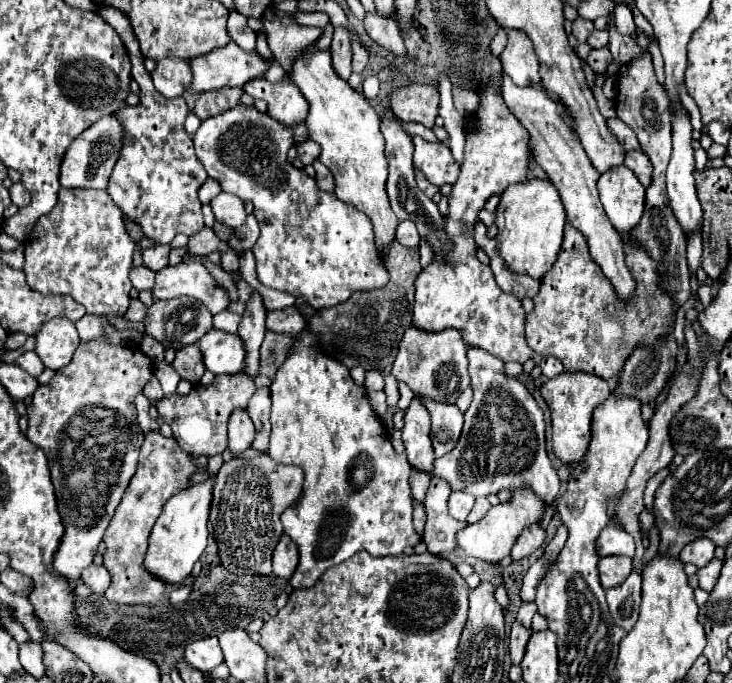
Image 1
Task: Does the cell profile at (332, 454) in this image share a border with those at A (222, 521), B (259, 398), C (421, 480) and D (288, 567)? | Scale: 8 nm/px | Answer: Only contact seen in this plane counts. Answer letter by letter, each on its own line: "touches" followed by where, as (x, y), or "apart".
A: touches (301, 486)
B: touches (269, 419)
C: touches (409, 486)
D: touches (298, 552)

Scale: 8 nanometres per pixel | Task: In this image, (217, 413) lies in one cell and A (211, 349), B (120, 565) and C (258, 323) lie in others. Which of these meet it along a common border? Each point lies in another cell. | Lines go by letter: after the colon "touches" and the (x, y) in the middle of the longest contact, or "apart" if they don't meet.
A: touches (229, 374)
B: touches (181, 448)
C: touches (247, 375)

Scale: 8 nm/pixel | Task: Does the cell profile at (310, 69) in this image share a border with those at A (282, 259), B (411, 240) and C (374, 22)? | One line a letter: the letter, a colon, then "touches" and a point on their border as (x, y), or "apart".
A: touches (370, 222)
B: touches (395, 231)
C: apart

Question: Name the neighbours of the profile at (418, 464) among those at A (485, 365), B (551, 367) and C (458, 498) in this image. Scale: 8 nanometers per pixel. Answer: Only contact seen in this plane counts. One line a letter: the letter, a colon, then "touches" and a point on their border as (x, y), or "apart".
A: touches (433, 465)
B: apart
C: apart

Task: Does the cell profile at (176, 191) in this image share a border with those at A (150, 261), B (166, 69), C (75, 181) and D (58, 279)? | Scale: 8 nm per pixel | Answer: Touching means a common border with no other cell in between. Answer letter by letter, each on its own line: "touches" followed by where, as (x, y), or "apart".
A: touches (162, 244)
B: touches (161, 92)
C: touches (120, 149)
D: touches (115, 203)

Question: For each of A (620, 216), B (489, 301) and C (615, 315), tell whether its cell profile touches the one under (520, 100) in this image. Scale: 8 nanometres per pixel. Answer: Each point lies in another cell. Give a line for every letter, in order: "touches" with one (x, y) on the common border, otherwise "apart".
A: touches (604, 209)
B: touches (518, 120)
C: touches (600, 268)

